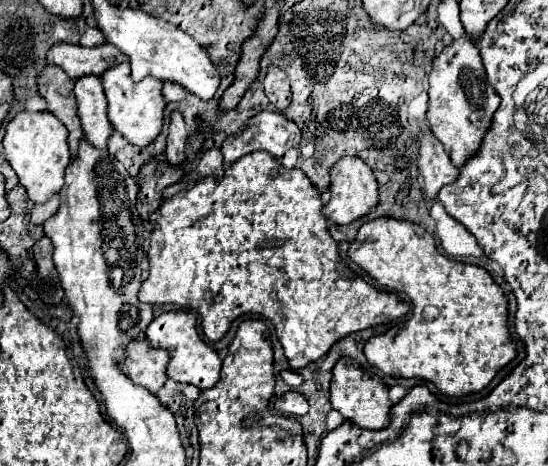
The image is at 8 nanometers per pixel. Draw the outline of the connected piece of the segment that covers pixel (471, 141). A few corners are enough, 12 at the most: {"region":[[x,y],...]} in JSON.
{"region":[[468,35],[432,63],[426,119],[460,169],[500,97]]}

